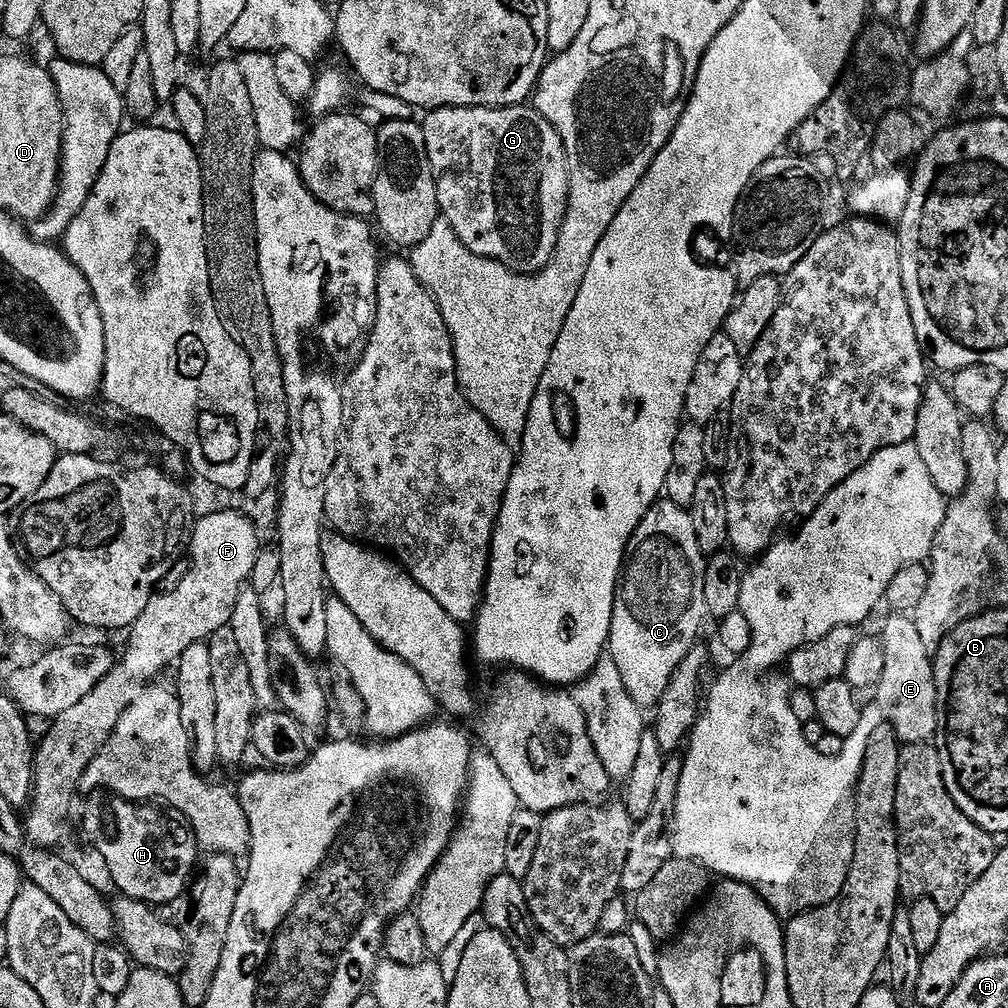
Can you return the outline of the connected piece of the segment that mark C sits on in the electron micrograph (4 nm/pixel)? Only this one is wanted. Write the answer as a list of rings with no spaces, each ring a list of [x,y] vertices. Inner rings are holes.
[[[661,498],[652,505],[628,541],[616,590],[607,651],[618,666],[618,674],[622,674],[622,682],[626,682],[630,698],[634,698],[641,709],[655,709],[662,694],[666,694],[666,686],[670,686],[670,678],[674,678],[674,670],[678,670],[682,658],[686,658],[686,654],[690,654],[692,647],[701,639],[700,627],[708,616],[704,589],[705,563],[706,556],[698,546],[689,509],[679,508],[667,498]]]

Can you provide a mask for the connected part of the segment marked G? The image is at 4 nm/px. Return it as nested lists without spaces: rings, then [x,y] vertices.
[[[527,103],[515,104],[509,108],[461,108],[459,106],[436,106],[431,109],[425,120],[422,120],[424,137],[426,138],[426,150],[428,161],[432,167],[432,173],[436,179],[438,190],[438,202],[440,203],[440,214],[443,219],[450,222],[454,234],[474,254],[478,254],[487,260],[498,262],[506,266],[510,271],[522,276],[532,276],[535,272],[541,272],[552,260],[556,252],[556,243],[560,227],[564,221],[564,215],[568,209],[568,185],[570,183],[570,161],[568,152],[564,149],[562,138],[546,118],[534,106]]]

